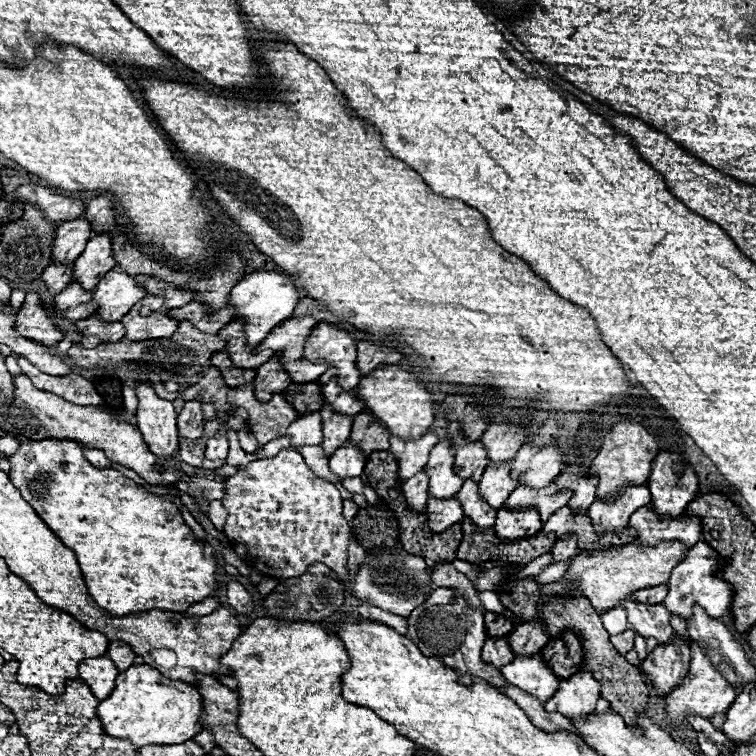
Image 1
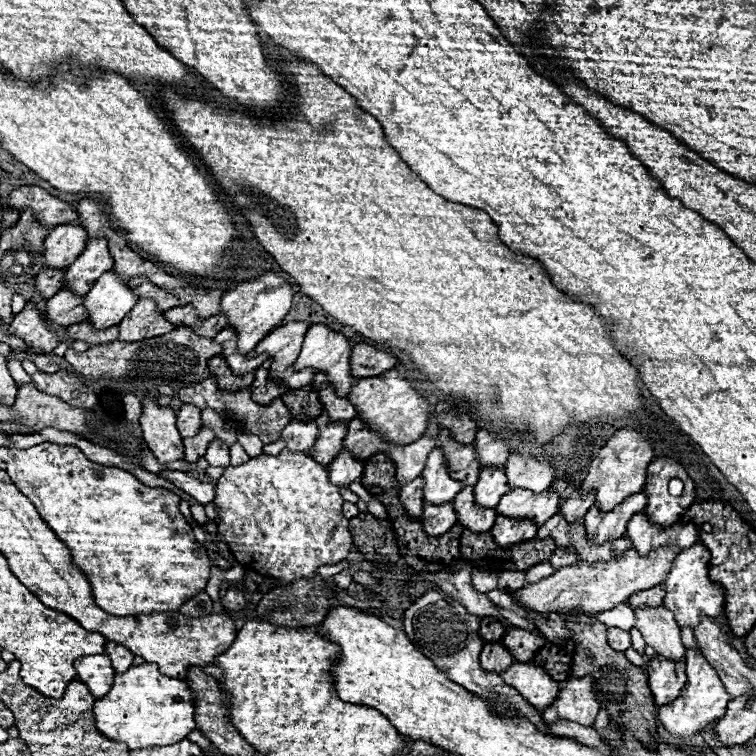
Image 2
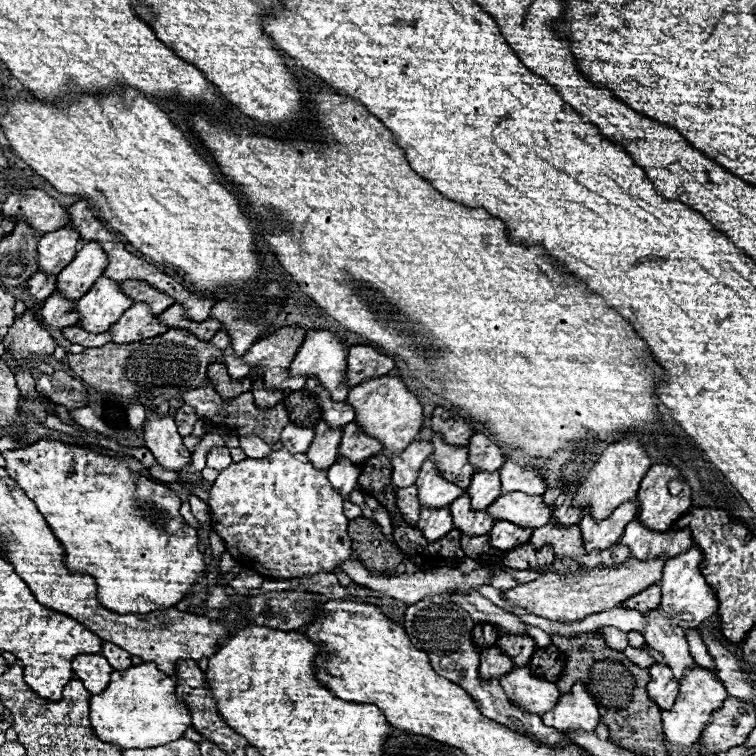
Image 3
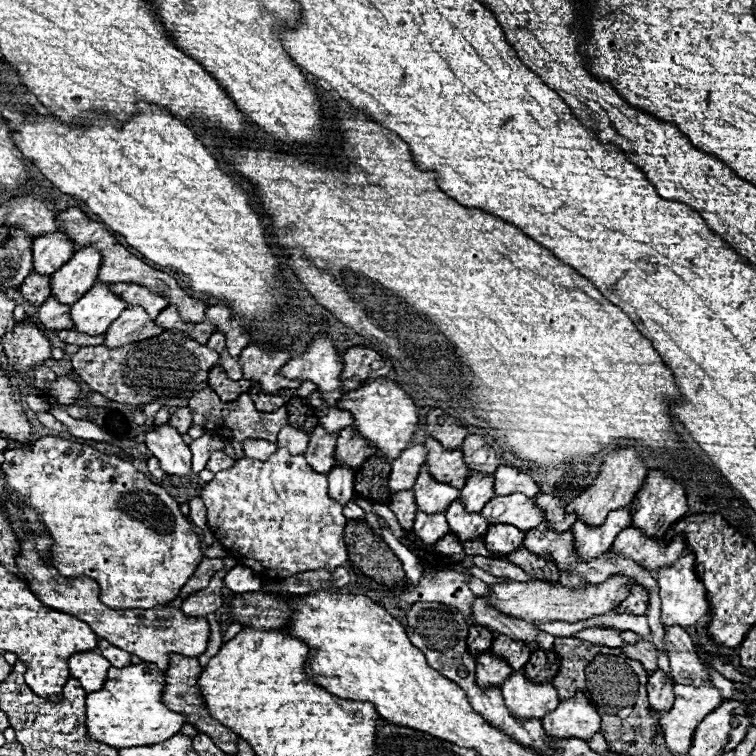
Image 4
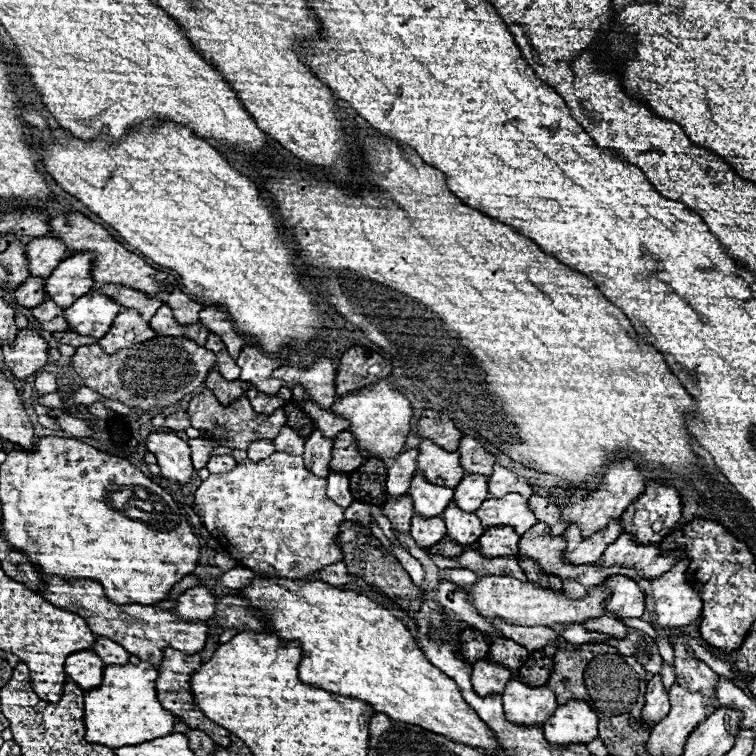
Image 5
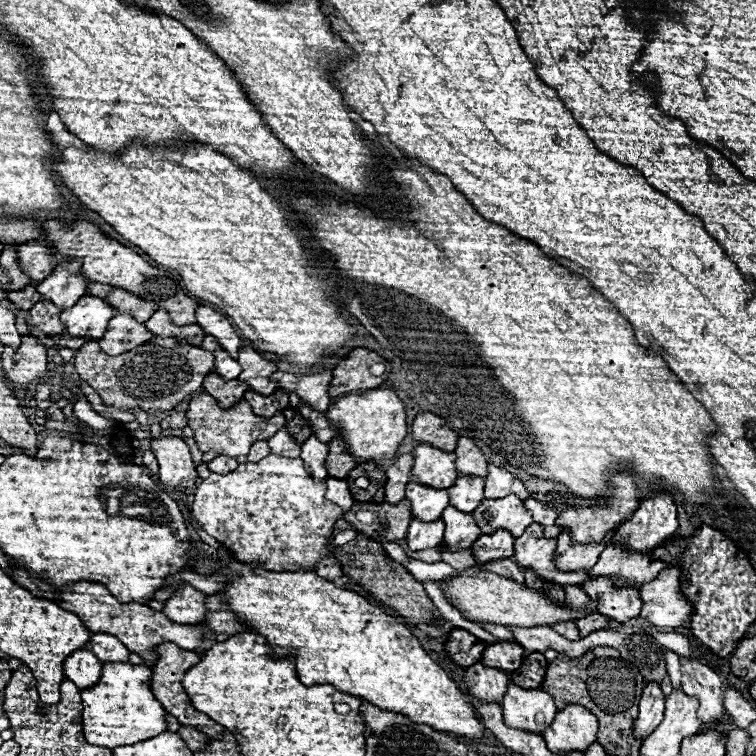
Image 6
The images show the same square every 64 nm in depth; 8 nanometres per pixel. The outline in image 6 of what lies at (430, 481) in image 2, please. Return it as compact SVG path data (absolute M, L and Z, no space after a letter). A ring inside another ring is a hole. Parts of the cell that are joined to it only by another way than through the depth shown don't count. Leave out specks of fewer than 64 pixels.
M412 480L406 486L406 498L412 504L412 514L414 518L422 522L432 522L438 520L444 512L446 506L450 506L450 498L446 490L436 490L436 488L424 488L418 480Z

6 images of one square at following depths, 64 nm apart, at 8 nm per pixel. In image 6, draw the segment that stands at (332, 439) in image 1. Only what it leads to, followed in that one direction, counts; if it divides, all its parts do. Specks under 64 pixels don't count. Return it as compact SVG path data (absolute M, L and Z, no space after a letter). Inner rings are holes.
M310 436L302 444L302 456L304 468L314 476L314 480L328 480L328 472L324 468L328 458L328 444L316 440L316 436Z

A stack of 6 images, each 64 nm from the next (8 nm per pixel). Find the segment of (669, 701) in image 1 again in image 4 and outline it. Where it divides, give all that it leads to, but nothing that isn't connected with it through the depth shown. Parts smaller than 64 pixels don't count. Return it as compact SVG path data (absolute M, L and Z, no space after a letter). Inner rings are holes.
M712 682L708 684L676 684L674 706L660 718L660 730L666 746L674 754L688 752L698 724L722 704L722 692Z

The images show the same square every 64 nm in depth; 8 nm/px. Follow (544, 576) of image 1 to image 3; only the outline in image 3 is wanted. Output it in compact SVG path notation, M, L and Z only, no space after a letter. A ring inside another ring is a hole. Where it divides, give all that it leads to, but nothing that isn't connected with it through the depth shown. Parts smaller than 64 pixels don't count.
M510 570L514 580L518 580L520 584L526 584L526 582L532 582L536 580L544 570Z

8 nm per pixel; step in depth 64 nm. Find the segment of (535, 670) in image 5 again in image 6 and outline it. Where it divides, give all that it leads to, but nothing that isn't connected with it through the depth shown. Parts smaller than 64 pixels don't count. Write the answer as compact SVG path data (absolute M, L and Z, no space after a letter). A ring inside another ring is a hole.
M532 652L524 658L522 666L512 672L512 682L522 688L540 688L544 682L548 660L540 652Z

